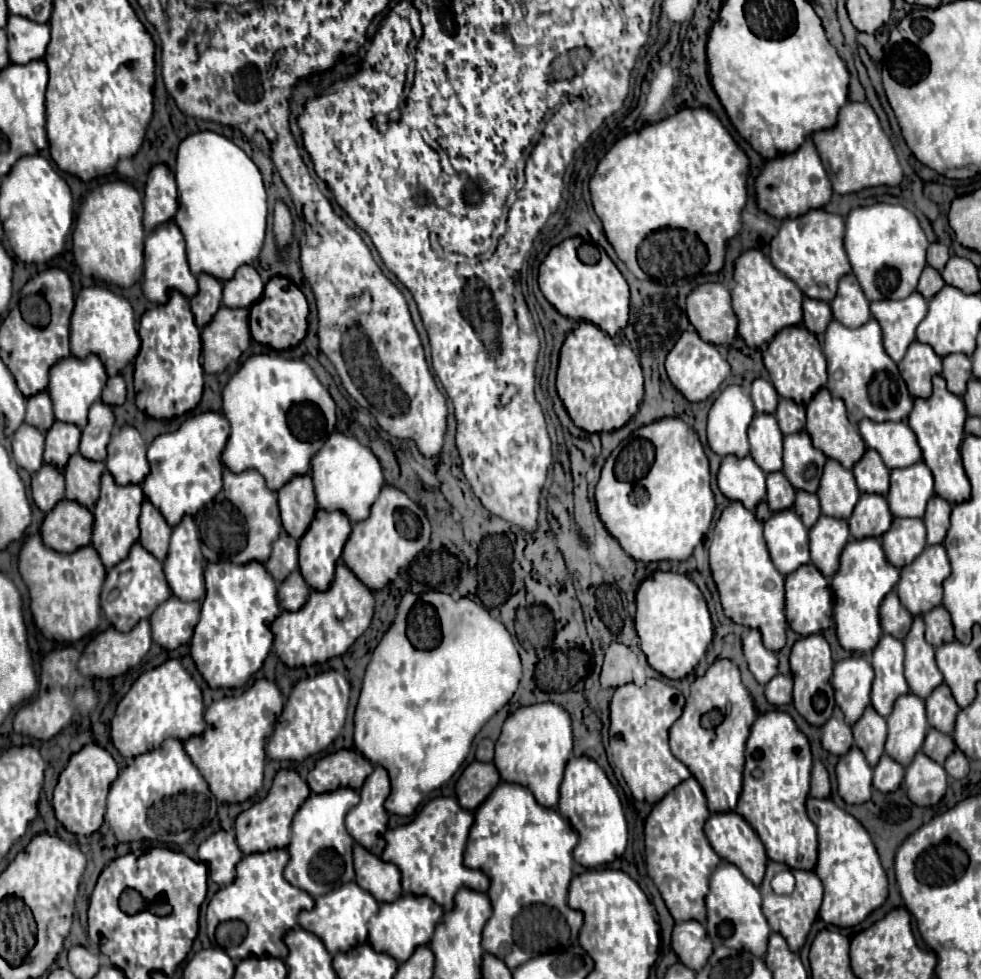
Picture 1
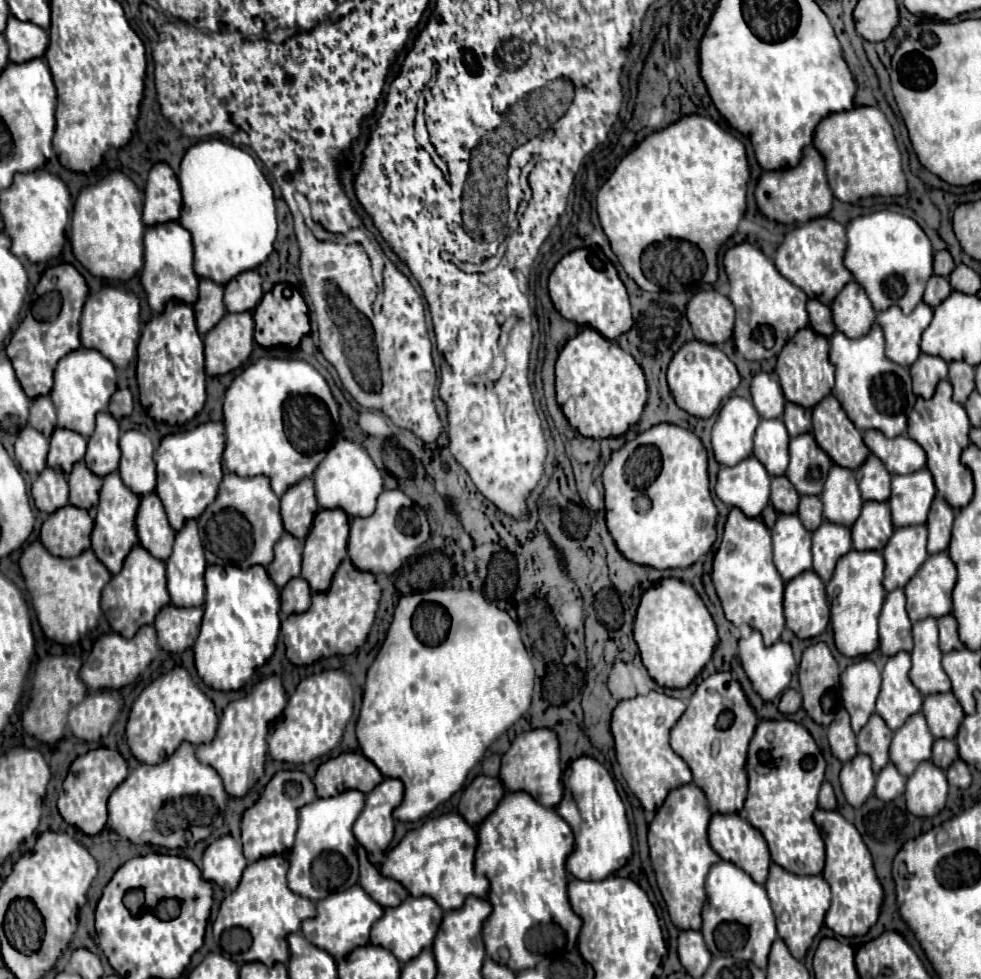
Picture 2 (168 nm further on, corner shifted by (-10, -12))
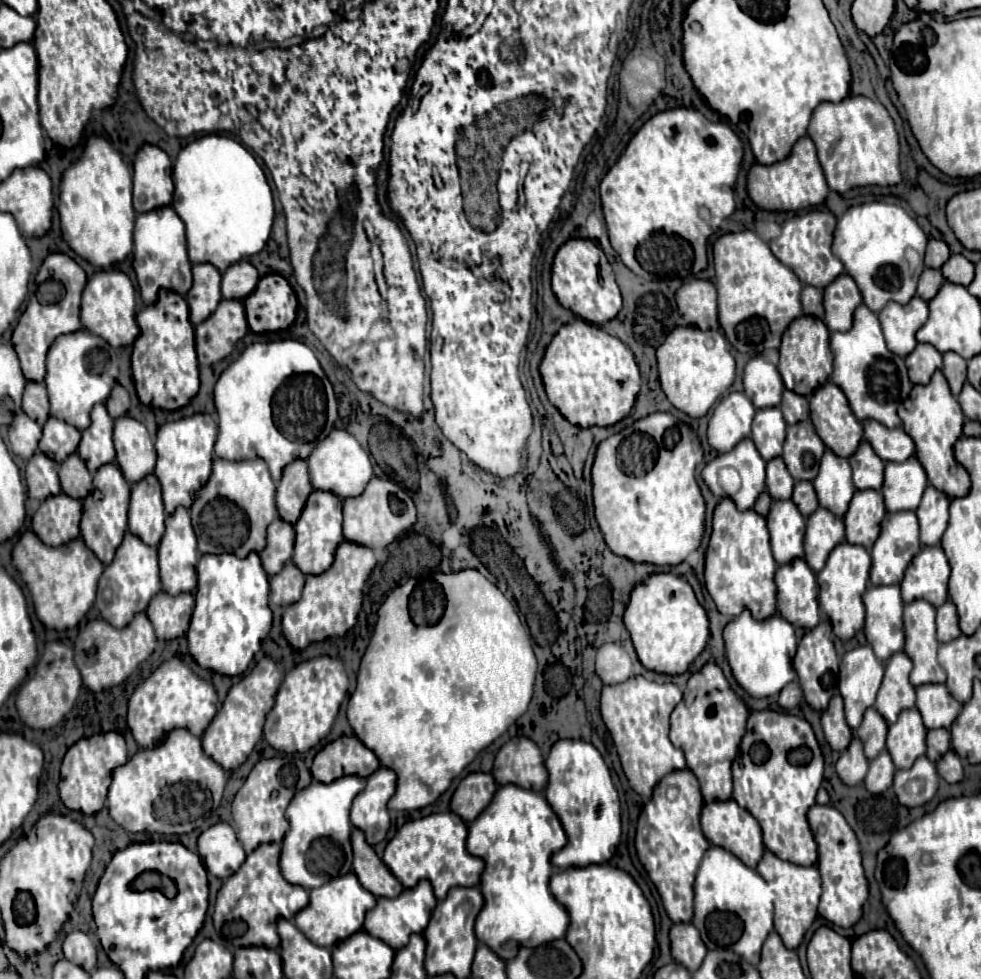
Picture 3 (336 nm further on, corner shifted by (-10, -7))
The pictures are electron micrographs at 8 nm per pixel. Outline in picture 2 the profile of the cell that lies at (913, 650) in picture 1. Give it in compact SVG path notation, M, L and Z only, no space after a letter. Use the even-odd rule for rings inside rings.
M925 618L913 624L913 640L915 648L911 650L913 666L909 670L909 678L917 684L917 690L923 696L949 692L951 680L941 666L941 650L937 646L937 620Z

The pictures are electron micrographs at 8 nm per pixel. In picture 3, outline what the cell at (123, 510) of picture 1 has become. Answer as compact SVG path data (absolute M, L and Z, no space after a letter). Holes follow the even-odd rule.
M107 463L105 467L99 467L93 475L93 493L83 499L83 517L81 517L81 537L85 545L97 555L97 559L103 565L109 565L113 561L113 555L117 547L121 545L121 539L127 531L127 509L129 509L129 495L131 485L121 475L121 469L115 463Z

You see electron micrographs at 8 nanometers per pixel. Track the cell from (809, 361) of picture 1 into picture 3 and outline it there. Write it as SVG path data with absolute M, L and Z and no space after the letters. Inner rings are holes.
M811 315L797 317L783 333L779 355L781 355L779 373L783 377L785 387L801 395L813 393L813 389L817 389L821 383L827 381L833 367L833 355L829 351L829 329L817 317L811 317Z

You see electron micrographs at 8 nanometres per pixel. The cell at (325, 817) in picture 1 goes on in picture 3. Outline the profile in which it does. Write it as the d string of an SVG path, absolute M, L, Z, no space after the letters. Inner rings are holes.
M345 775L335 779L333 783L317 783L311 781L305 789L301 789L287 807L289 829L283 837L283 851L279 867L285 879L293 885L301 885L305 889L321 887L329 883L329 879L337 875L345 875L351 871L351 821L349 809L351 801L365 787L365 781L357 775Z

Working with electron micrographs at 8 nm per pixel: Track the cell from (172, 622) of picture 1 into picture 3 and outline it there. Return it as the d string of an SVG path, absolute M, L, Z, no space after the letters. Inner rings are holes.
M159 591L151 599L145 613L153 623L157 639L181 637L189 629L189 619L193 613L193 595L179 593L173 597L165 591Z

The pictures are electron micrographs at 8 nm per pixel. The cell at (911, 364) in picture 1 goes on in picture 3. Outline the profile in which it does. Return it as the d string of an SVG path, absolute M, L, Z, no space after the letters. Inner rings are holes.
M917 343L917 347L905 357L907 369L909 369L909 379L915 385L925 385L929 383L933 371L937 371L943 363L941 353L927 343Z

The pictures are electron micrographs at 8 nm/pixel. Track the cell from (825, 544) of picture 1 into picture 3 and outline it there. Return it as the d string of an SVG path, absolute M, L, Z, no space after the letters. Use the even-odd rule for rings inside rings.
M817 507L815 513L811 513L805 521L805 561L807 565L819 573L821 567L825 567L825 559L829 557L829 551L837 543L845 539L845 525L843 519L835 517L831 511Z

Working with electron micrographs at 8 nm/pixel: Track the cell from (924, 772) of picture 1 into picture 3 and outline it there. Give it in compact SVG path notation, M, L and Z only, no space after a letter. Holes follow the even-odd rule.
M925 755L913 763L911 769L895 771L893 791L901 805L917 807L933 799L937 791L937 767Z

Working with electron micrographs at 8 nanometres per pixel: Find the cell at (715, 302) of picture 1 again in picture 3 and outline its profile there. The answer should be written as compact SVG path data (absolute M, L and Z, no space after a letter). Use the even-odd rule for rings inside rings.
M707 279L685 281L675 293L681 317L699 329L717 329L717 291Z

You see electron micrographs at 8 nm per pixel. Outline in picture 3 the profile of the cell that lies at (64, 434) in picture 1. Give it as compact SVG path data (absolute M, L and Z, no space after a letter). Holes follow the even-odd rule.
M49 417L47 423L43 425L43 437L39 441L39 449L49 455L55 463L61 463L67 459L71 453L77 451L77 443L81 441L79 429L73 425L67 425L61 419Z

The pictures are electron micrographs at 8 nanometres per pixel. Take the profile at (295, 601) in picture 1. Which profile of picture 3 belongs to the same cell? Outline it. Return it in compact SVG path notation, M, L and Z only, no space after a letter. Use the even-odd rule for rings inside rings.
M287 561L285 567L269 579L269 601L287 607L289 603L295 603L301 597L303 585L305 575L291 561Z

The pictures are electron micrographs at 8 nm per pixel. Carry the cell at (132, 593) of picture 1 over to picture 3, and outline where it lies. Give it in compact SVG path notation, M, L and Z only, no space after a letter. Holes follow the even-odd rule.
M125 533L125 539L117 547L113 561L105 567L105 571L99 579L95 607L99 609L101 617L107 623L121 629L131 623L131 619L137 611L145 611L145 607L149 605L149 599L153 599L153 595L157 595L157 591L161 591L157 549L145 545L141 539L137 539L137 535Z

